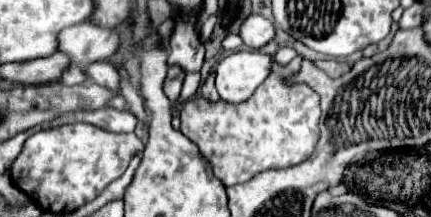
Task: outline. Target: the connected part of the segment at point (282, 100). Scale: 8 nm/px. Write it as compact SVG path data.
M294 57L286 67L272 65L272 73L244 103L206 101L194 97L184 103L180 113L180 131L198 145L210 161L214 175L226 185L246 183L266 169L292 167L302 163L314 151L320 137L320 97L306 83L288 83L298 73L302 57Z

